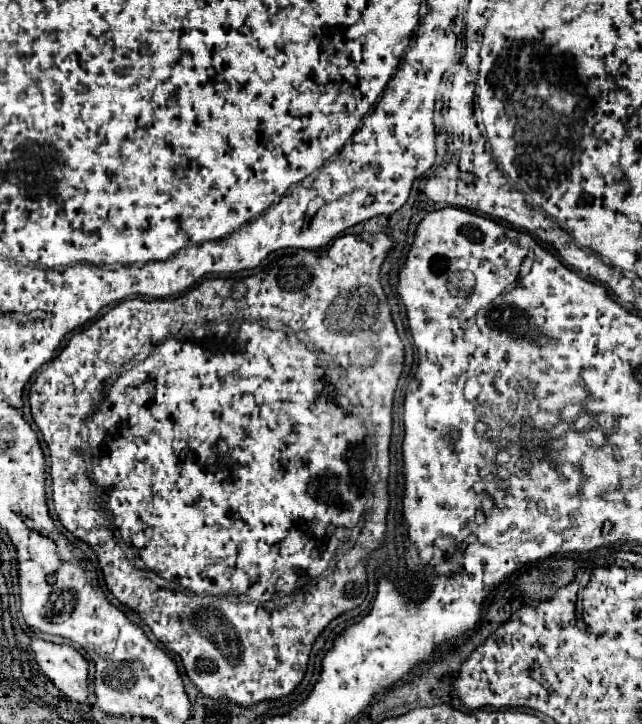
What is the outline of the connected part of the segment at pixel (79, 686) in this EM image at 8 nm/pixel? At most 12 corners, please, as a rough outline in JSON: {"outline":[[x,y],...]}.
{"outline":[[32,640],[38,670],[88,702],[88,662],[70,644]]}

